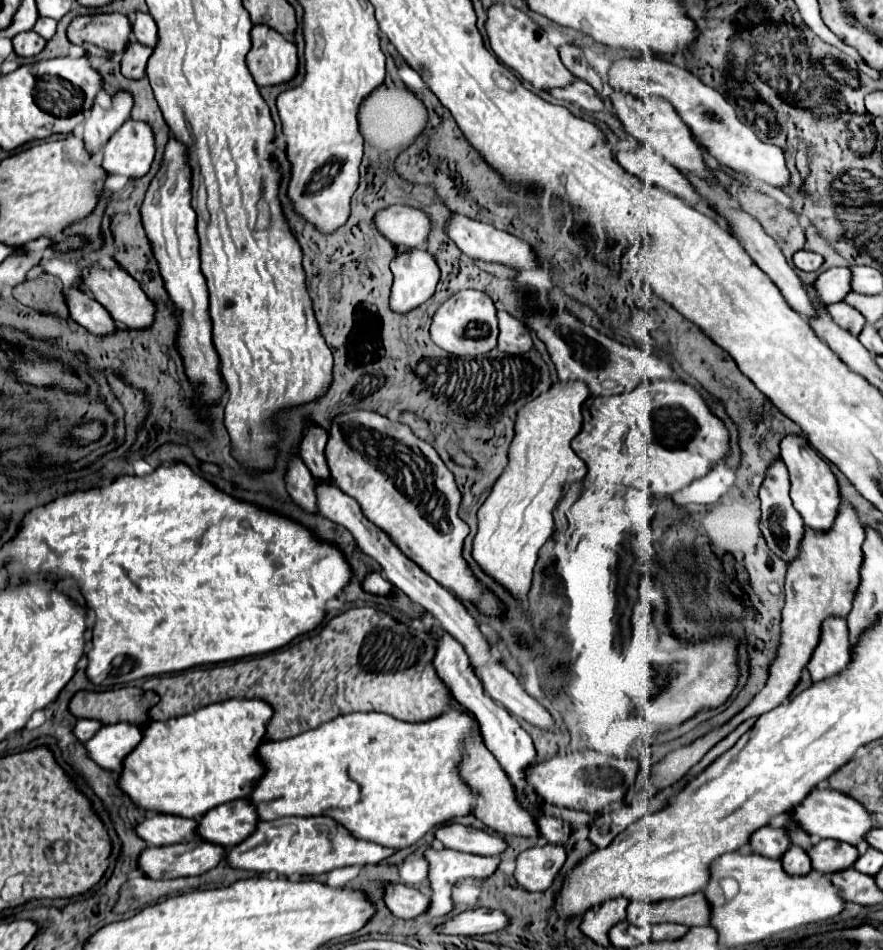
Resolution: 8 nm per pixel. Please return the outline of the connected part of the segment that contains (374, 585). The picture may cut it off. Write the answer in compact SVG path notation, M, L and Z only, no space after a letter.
M373 573L365 579L363 589L369 591L369 593L375 593L375 595L387 595L387 593L391 593L393 585L387 579L383 579L379 573Z

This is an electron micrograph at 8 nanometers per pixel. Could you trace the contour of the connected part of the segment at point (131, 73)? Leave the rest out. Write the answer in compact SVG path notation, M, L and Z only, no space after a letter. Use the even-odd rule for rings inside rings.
M131 39L121 59L121 75L125 75L127 79L143 79L145 65L147 65L147 59L151 57L151 51L153 49L149 47L141 47L137 39Z

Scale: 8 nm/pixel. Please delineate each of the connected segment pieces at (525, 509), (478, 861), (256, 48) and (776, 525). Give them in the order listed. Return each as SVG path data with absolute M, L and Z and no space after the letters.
M555 383L547 393L521 407L515 423L515 439L509 465L481 505L479 531L473 541L473 557L485 573L503 583L515 597L525 601L531 587L537 551L555 529L555 507L567 487L587 475L587 465L571 449L571 439L581 431L581 405L589 397L585 383Z
M427 849L425 851L425 859L429 861L429 881L431 881L431 899L433 899L433 907L429 907L427 915L429 919L433 917L445 917L447 913L453 911L453 899L451 899L451 891L453 887L467 879L467 877L475 877L475 879L489 879L497 869L499 869L499 857L481 857L481 855L471 855L471 853L461 853L461 851L453 851L453 849Z
M255 25L251 31L253 47L247 53L247 69L257 87L271 87L291 81L297 75L297 47L277 31Z
M775 457L767 471L765 471L765 479L761 483L761 489L759 489L759 499L761 499L761 511L763 511L763 517L761 517L761 531L767 539L767 545L769 549L779 555L781 559L793 559L793 555L797 555L797 547L799 547L799 541L801 541L801 535L803 535L803 519L799 515L799 511L793 507L791 503L791 497L789 497L789 471L783 463L781 457Z

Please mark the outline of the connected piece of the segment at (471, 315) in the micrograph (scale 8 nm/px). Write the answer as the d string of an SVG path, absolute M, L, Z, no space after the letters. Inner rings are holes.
M465 289L449 297L433 315L431 323L431 339L441 349L459 355L459 357L475 357L483 355L497 347L497 309L493 299L477 289Z

